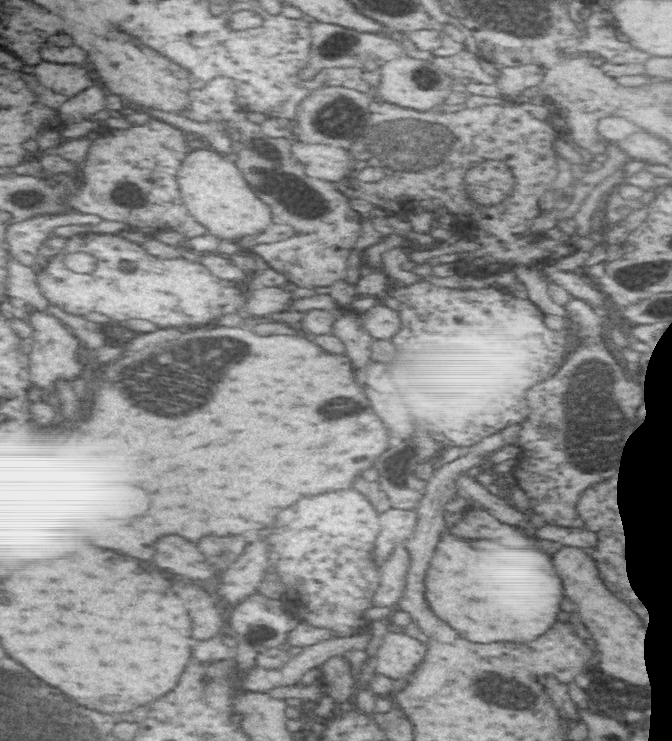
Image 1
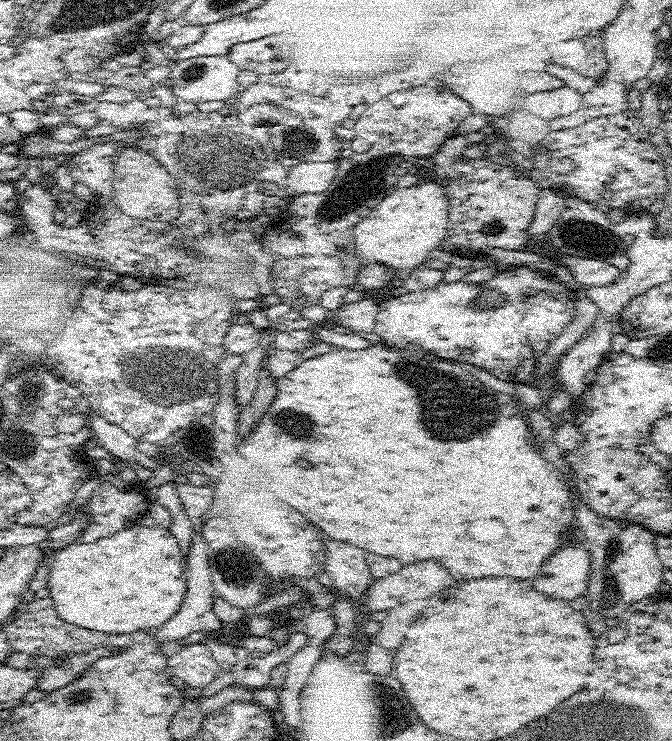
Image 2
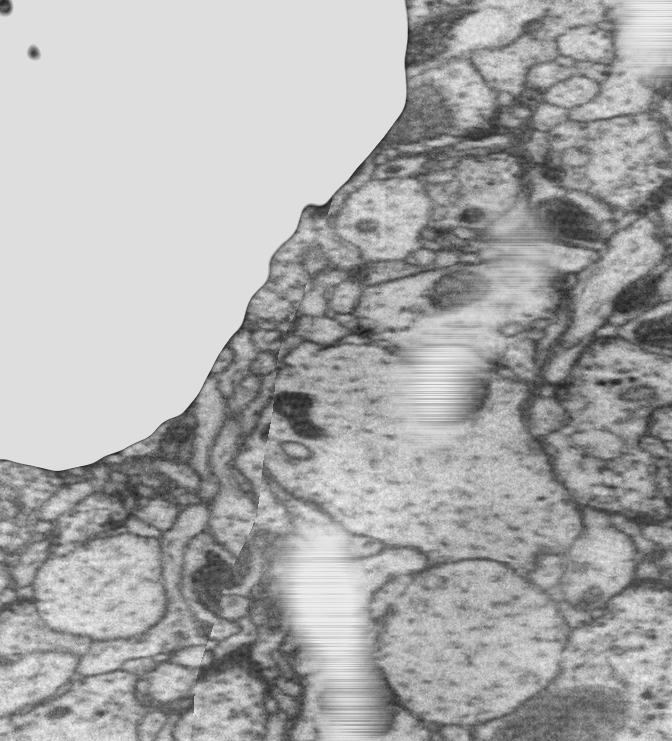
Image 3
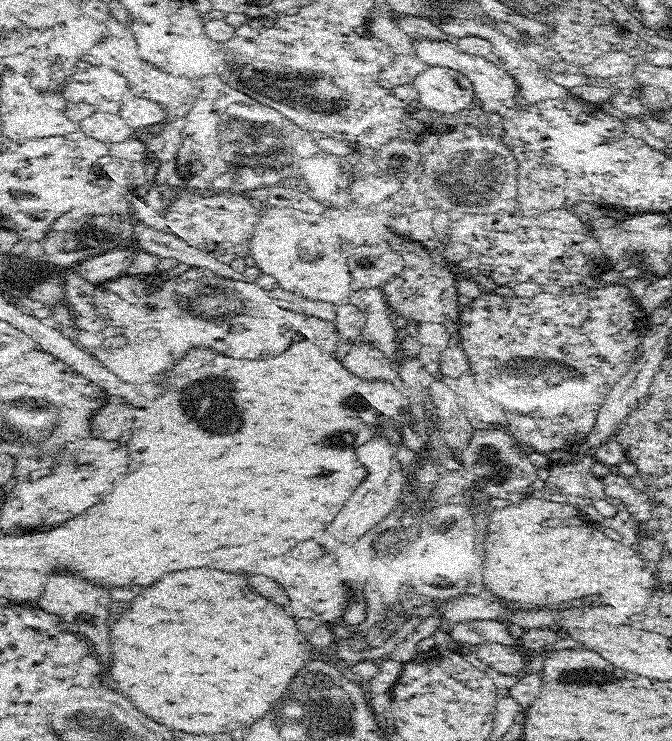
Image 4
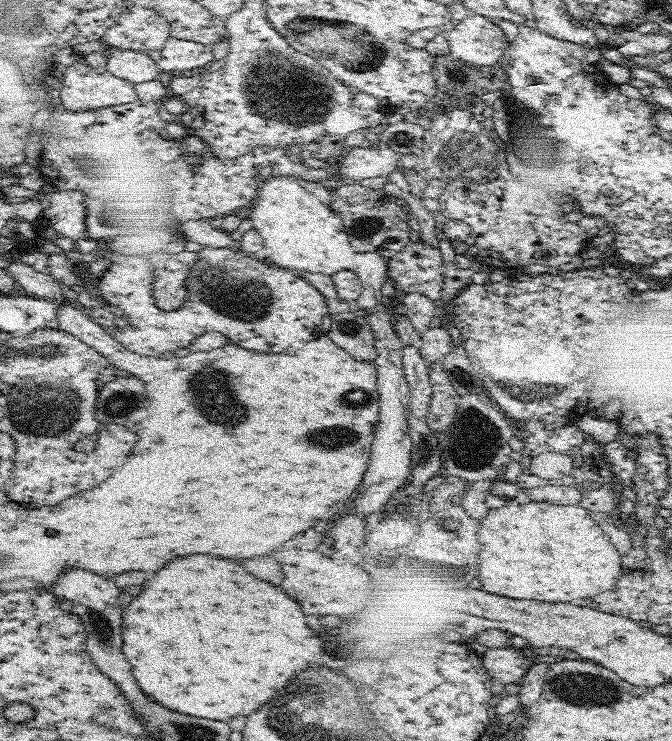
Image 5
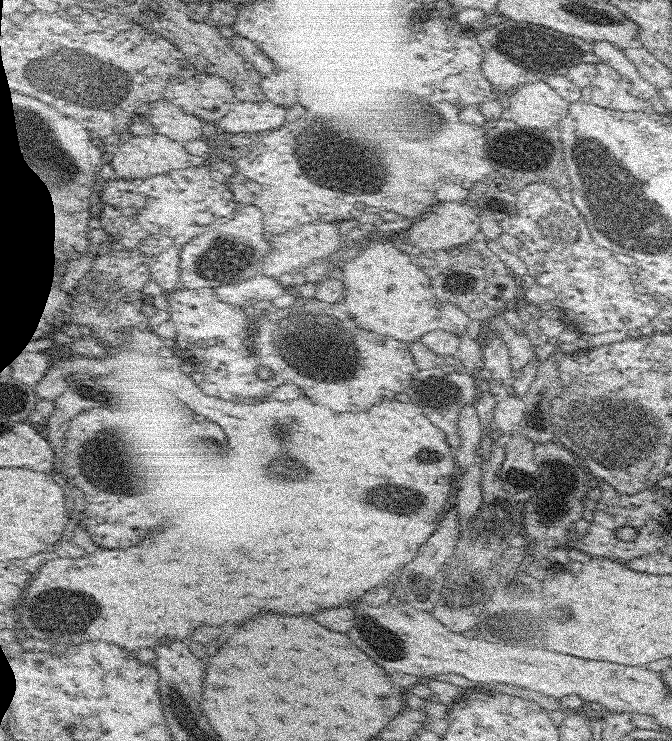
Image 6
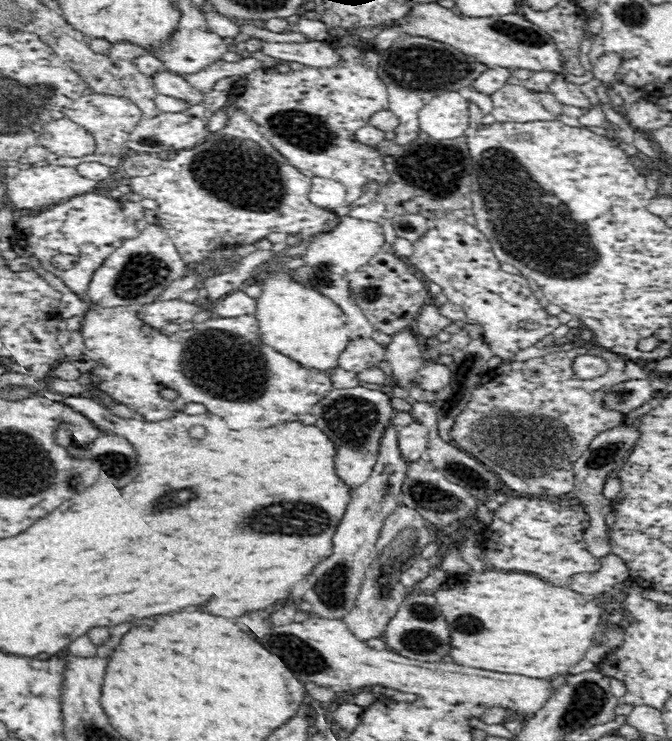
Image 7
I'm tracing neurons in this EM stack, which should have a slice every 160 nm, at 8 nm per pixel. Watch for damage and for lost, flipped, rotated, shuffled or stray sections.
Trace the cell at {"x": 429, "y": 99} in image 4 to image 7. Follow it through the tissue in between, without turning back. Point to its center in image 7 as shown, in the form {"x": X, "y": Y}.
{"x": 446, "y": 116}

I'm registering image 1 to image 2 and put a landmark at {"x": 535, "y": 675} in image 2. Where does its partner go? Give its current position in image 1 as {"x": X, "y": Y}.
{"x": 66, "y": 646}

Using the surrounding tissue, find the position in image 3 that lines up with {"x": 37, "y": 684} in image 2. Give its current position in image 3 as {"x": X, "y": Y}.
{"x": 18, "y": 696}

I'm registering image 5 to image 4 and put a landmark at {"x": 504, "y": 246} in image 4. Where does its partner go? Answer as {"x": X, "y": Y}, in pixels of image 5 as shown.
{"x": 498, "y": 222}

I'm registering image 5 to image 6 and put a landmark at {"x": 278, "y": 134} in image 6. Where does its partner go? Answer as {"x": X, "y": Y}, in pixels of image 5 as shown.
{"x": 221, "y": 70}

